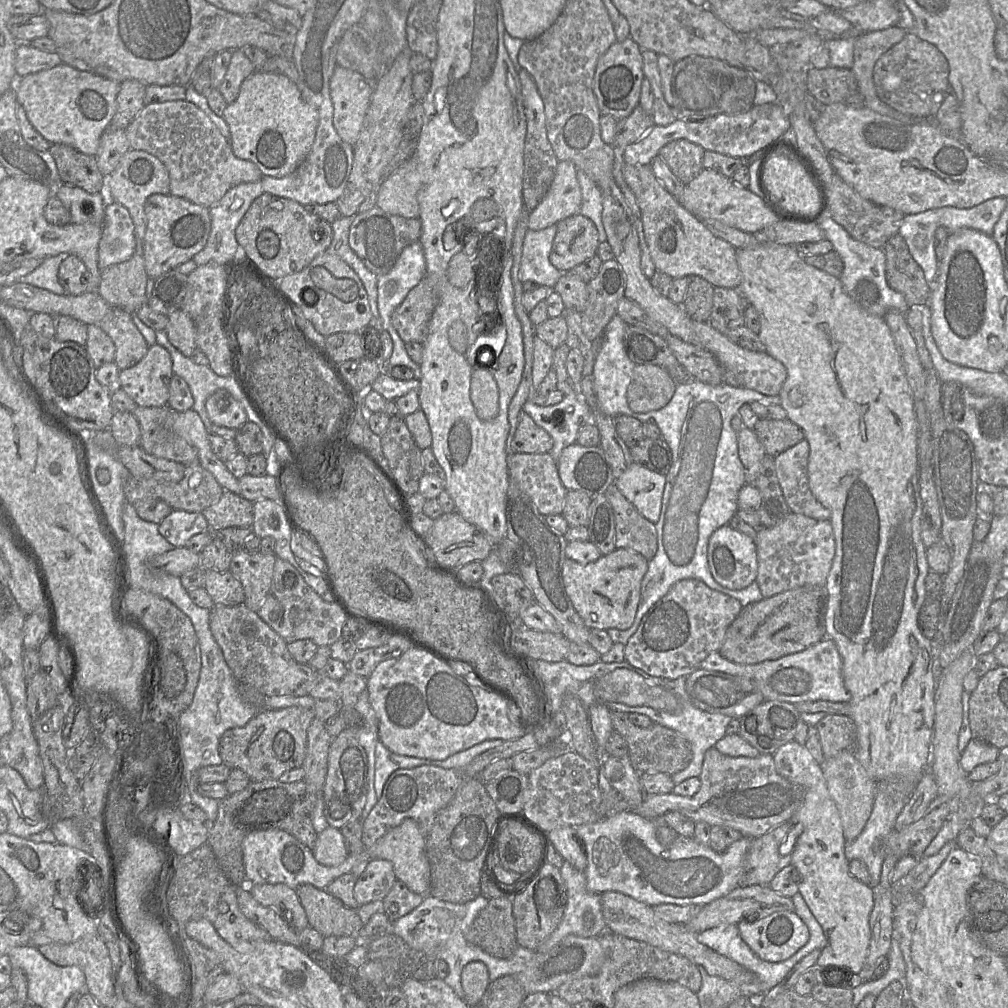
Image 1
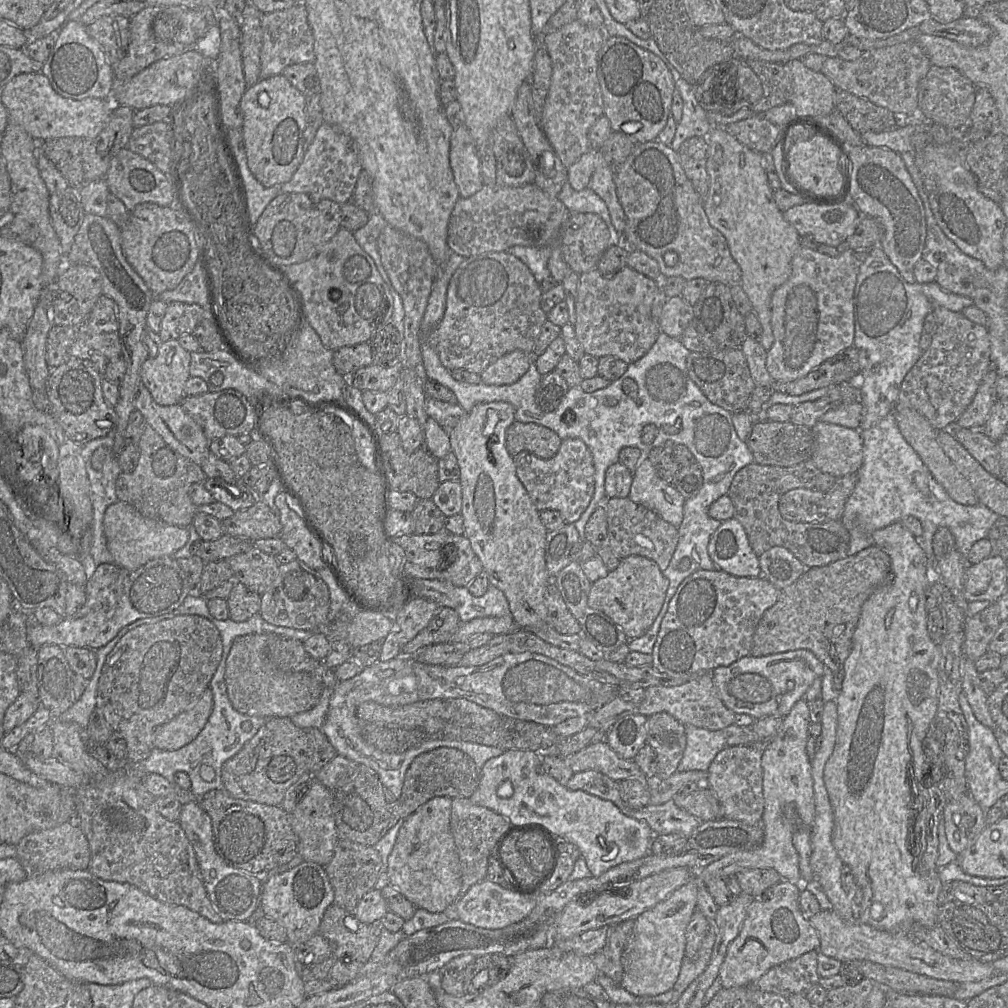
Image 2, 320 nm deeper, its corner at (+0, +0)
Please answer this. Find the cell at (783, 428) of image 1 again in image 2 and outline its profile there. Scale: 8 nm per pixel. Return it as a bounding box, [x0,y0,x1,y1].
[745,421,814,466]

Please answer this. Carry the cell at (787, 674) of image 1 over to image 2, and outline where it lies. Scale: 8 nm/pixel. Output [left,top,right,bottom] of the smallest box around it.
[710,649,826,720]

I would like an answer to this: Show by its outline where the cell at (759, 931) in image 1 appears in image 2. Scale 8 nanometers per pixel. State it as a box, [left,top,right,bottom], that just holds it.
[718,880,820,988]

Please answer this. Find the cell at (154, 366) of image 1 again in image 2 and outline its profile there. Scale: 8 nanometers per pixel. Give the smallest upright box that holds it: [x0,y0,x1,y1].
[140,340,191,406]

